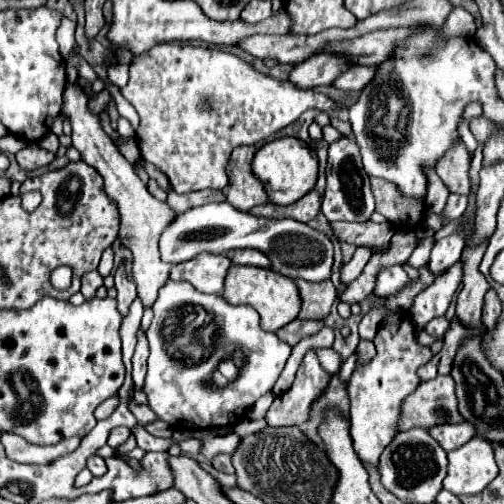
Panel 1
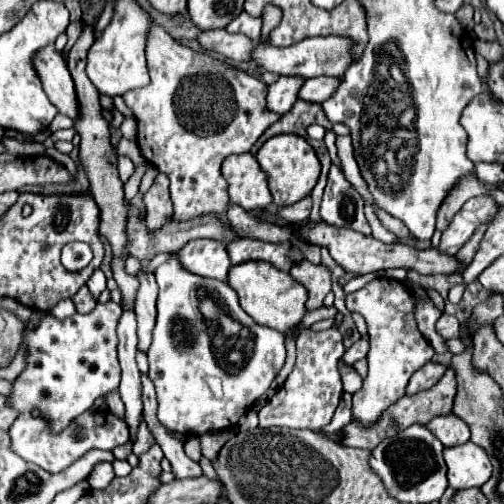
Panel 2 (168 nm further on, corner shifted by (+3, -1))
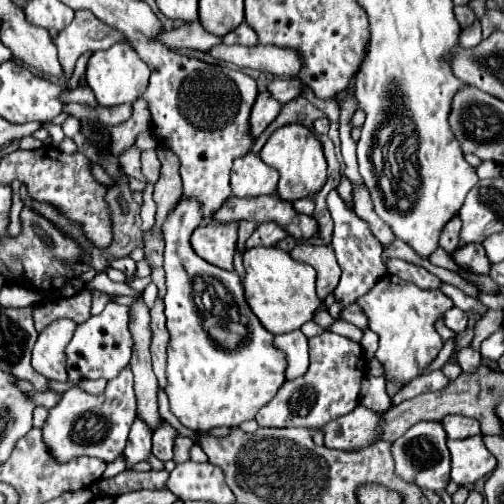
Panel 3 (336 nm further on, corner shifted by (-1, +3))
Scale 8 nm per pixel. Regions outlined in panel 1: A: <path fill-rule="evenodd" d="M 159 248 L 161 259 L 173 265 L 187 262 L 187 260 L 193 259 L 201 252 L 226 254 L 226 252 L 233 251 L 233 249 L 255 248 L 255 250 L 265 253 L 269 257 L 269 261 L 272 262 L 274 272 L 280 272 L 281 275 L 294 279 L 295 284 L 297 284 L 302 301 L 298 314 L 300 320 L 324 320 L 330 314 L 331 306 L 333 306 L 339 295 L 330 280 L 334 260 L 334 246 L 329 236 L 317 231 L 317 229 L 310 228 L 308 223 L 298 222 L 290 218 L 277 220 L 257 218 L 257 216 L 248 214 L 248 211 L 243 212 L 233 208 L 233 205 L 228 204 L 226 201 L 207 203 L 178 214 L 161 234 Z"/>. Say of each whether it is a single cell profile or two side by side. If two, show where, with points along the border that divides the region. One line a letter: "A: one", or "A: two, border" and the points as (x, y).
A: two, border (294, 279), (302, 278), (310, 282), (329, 279)

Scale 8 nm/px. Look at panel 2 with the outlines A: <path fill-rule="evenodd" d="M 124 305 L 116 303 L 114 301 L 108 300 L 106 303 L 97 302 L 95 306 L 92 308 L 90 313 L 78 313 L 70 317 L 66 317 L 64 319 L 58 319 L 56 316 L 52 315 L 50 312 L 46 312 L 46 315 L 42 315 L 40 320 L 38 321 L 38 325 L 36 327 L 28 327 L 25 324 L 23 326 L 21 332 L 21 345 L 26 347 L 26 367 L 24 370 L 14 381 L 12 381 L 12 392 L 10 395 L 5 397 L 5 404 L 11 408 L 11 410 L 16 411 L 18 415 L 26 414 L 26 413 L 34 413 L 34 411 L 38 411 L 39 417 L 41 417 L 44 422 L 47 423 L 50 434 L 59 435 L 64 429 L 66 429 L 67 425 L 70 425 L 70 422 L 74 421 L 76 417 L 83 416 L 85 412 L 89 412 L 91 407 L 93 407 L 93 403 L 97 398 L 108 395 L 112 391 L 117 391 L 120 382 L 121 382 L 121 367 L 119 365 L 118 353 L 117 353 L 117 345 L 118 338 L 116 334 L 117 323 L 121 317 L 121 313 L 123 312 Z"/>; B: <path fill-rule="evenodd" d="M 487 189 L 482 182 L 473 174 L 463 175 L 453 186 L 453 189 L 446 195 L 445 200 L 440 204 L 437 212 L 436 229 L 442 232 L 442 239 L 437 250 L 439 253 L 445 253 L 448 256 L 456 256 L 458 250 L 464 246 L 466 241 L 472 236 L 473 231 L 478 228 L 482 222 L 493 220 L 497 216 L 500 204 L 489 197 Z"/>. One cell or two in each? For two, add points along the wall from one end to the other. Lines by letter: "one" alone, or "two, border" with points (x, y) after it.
A: one
B: two, border (485, 194), (472, 196), (453, 215), (444, 232)

